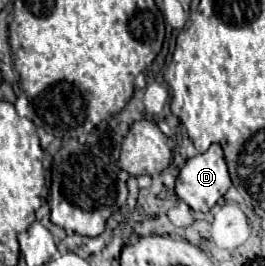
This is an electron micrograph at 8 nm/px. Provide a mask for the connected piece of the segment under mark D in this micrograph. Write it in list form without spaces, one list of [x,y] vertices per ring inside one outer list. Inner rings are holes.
[[[211,145],[205,153],[191,157],[179,171],[175,193],[193,211],[209,211],[231,187],[223,149]]]

